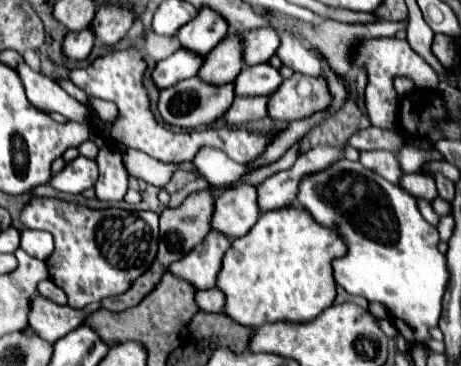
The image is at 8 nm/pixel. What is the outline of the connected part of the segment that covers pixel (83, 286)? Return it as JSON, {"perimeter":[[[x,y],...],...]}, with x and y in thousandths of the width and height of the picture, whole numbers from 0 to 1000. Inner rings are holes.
{"perimeter":[[[74,541],[43,585],[56,623],[104,628],[117,645],[117,689],[100,710],[113,770],[148,809],[152,842],[182,842],[239,809],[269,803],[338,705],[343,585],[265,568],[195,574],[187,563]]]}

